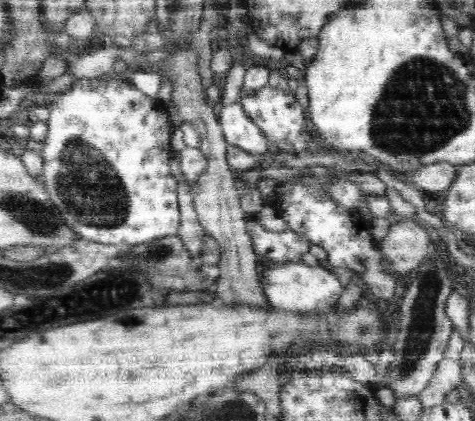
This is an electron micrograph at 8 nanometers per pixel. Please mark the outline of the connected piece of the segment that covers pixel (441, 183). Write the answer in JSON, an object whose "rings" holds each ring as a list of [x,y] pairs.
{"rings":[[[446,162],[428,164],[409,174],[409,182],[426,192],[433,194],[447,190],[455,179],[458,167]]]}

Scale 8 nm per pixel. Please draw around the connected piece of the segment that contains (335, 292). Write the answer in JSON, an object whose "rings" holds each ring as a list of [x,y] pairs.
{"rings":[[[302,262],[280,264],[280,266],[268,265],[266,274],[263,274],[262,286],[266,290],[266,298],[272,306],[280,310],[292,310],[292,312],[330,312],[332,306],[340,300],[340,294],[344,286],[331,270],[314,268]]]}

